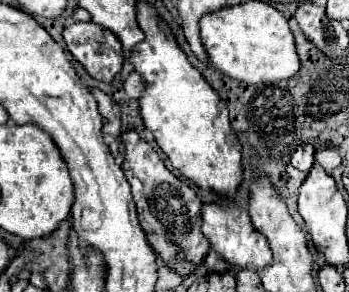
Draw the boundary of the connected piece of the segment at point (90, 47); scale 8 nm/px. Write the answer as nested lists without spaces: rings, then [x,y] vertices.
[[[71,23],[65,25],[63,39],[91,77],[109,83],[121,71],[123,49],[109,29],[95,23]]]

